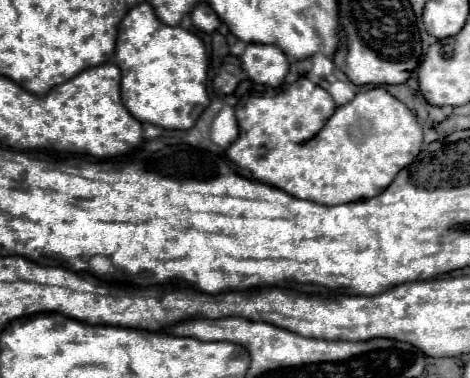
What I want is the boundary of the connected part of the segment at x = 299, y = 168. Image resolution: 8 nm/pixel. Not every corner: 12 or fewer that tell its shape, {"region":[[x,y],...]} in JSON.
{"region":[[384,88],[242,96],[226,150],[328,206],[382,194],[422,126]]}

